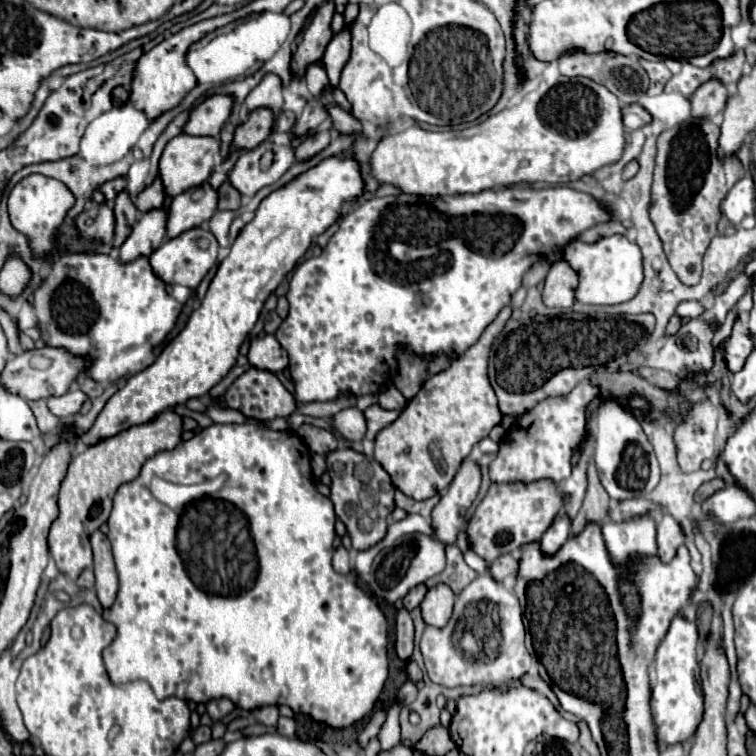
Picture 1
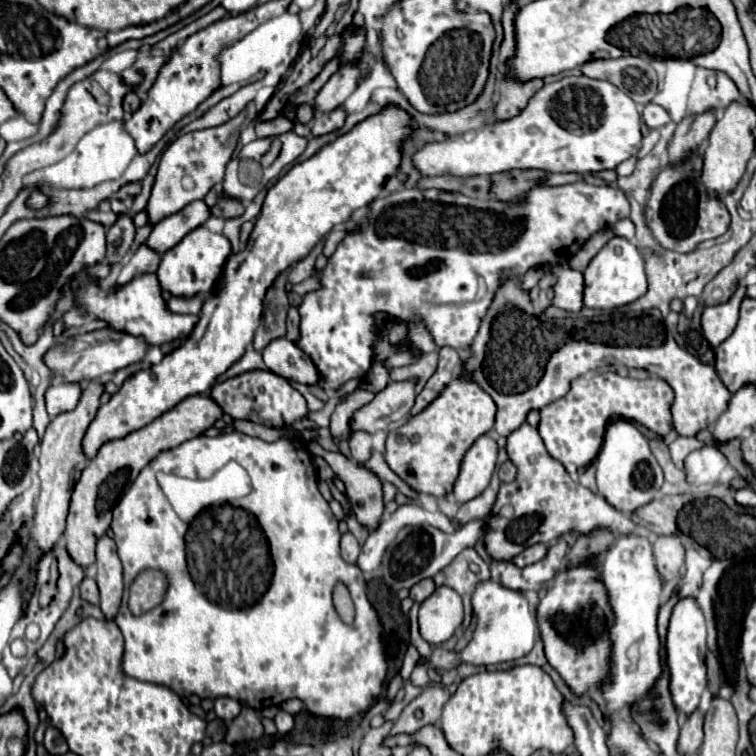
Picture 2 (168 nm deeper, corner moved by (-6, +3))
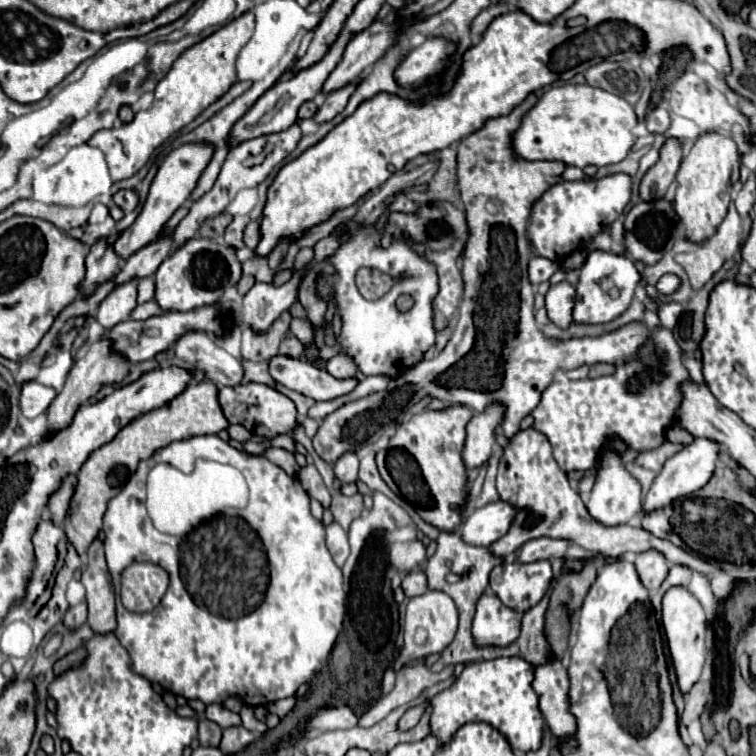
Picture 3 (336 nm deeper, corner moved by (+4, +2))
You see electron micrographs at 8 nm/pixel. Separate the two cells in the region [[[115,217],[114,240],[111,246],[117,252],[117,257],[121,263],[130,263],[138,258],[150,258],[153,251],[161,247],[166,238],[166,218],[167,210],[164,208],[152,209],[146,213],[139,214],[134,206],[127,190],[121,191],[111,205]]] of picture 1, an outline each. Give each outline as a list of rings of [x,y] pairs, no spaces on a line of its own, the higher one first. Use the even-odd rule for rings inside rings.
[[[127,190],[121,191],[117,195],[116,200],[111,205],[111,209],[115,217],[114,240],[111,242],[111,246],[115,252],[118,252],[120,246],[123,245],[128,235],[132,232],[134,224],[138,221],[139,212]]]
[[[152,209],[139,214],[132,232],[120,246],[117,257],[121,263],[130,263],[138,258],[150,258],[166,238],[167,210]]]

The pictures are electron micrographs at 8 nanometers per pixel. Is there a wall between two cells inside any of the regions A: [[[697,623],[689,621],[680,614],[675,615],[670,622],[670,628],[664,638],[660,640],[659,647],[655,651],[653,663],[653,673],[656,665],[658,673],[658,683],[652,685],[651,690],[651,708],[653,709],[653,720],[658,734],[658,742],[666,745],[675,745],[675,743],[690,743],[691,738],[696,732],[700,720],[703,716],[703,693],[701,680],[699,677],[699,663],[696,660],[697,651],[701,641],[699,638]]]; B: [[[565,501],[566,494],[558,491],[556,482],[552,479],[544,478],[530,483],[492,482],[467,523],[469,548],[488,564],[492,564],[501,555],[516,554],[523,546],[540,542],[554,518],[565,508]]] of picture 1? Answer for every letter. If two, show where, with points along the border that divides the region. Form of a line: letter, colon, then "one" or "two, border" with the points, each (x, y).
A: one
B: one

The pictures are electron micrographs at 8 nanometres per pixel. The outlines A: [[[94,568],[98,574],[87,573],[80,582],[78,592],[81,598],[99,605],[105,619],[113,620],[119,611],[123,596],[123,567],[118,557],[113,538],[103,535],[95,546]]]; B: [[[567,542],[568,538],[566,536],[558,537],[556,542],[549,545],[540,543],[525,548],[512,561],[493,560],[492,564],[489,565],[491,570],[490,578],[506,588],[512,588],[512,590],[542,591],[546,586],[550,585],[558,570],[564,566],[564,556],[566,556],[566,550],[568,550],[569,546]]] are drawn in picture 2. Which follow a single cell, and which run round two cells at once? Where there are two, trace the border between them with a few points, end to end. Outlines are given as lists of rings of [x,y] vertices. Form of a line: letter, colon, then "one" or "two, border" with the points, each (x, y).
A: two, border (93, 575), (98, 589), (99, 604)
B: two, border (547, 545), (543, 557), (533, 563), (519, 567), (510, 561)

